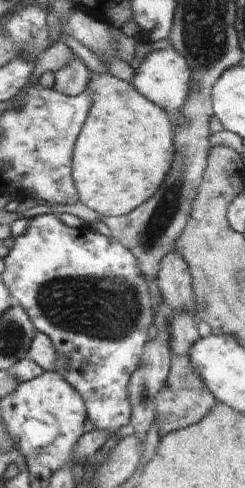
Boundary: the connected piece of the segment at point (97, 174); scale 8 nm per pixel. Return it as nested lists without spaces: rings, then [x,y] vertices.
[[[91,73],[86,90],[91,96],[91,108],[72,151],[72,180],[81,204],[100,216],[121,217],[147,202],[165,182],[175,156],[175,127],[167,110],[137,92],[132,83],[110,73]]]

